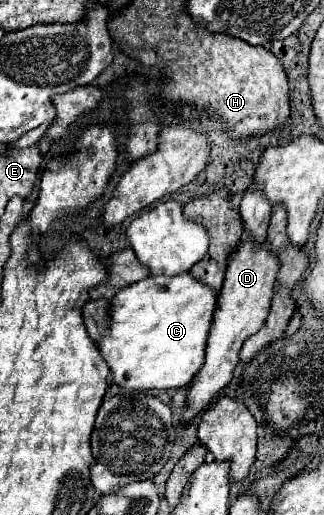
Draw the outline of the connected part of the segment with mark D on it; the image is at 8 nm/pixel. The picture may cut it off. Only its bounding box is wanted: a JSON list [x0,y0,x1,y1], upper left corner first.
[183,239,277,423]

